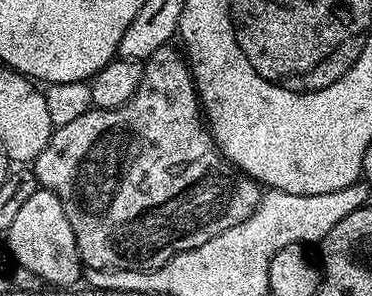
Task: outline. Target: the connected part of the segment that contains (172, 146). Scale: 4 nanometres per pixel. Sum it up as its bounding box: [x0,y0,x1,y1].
[32,44,264,269]

